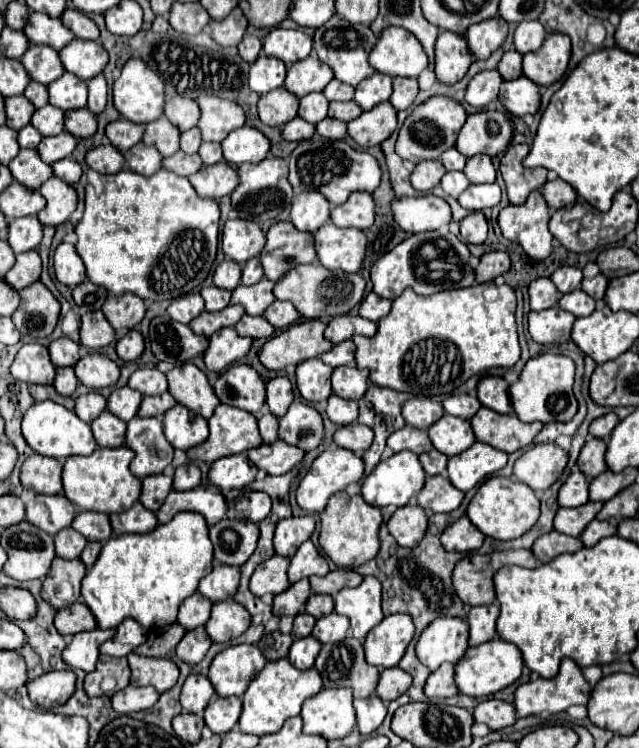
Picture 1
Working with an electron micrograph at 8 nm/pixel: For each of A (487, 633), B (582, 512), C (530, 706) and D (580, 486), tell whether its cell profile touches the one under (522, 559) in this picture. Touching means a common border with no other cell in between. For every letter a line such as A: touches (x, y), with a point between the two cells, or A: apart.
A: touches (483, 605)
B: apart
C: apart
D: apart

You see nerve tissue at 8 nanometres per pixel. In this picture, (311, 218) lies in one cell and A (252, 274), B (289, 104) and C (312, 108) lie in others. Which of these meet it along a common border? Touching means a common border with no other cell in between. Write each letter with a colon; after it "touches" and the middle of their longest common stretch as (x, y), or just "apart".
A: apart
B: apart
C: apart

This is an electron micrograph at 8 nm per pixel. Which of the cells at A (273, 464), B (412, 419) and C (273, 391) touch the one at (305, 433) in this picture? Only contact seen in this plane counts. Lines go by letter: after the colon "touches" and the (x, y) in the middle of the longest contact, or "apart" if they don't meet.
A: touches (292, 444)
B: apart
C: touches (286, 410)

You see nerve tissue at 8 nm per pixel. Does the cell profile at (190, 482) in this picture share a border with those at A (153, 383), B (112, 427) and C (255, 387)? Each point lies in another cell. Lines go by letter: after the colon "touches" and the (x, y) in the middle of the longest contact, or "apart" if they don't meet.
A: apart
B: apart
C: apart

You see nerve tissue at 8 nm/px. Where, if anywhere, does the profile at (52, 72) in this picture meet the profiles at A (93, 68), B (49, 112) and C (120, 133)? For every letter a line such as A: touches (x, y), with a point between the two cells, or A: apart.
A: touches (61, 62)
B: apart
C: apart

